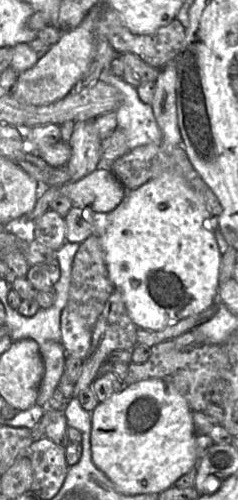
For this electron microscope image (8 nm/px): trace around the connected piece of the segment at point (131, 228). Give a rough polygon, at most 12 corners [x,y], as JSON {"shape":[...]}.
{"shape":[[165,172],[100,239],[138,328],[214,305],[222,254],[202,196]]}

